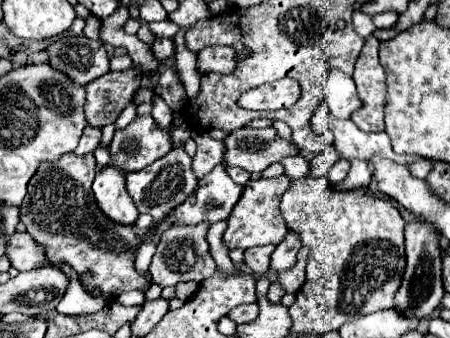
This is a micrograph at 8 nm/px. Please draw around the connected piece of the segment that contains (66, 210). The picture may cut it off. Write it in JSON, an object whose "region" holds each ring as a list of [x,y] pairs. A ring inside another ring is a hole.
{"region":[[[63,154],[63,158],[55,162],[43,162],[39,172],[29,180],[27,196],[21,204],[21,222],[27,226],[27,232],[45,246],[49,264],[71,264],[89,292],[101,288],[107,296],[119,296],[125,290],[147,290],[151,284],[149,274],[141,276],[133,266],[139,236],[133,226],[113,224],[99,212],[91,192],[95,172],[97,166],[93,154]],[[87,270],[91,270],[91,278],[83,274]]]}

